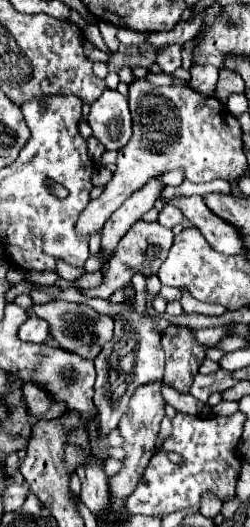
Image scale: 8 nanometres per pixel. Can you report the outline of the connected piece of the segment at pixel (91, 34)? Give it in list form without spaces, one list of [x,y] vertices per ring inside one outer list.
[[[97,25],[87,26],[84,29],[84,36],[88,41],[90,41],[94,46],[98,47],[98,49],[100,49],[101,51],[107,54],[112,54],[112,52],[105,45]]]

